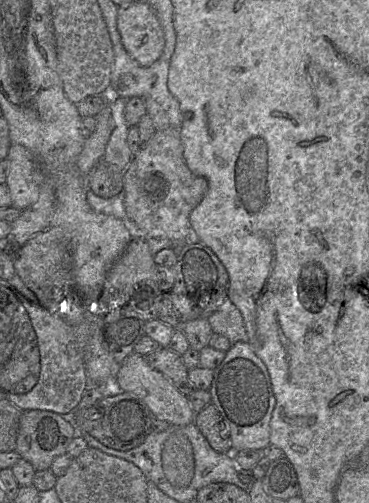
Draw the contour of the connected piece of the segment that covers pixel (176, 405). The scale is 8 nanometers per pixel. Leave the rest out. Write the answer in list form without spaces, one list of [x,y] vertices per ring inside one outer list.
[[[132,353],[120,363],[116,374],[116,386],[124,392],[134,394],[154,416],[171,425],[189,425],[194,422],[196,413],[191,408],[188,397],[181,394],[166,376],[153,369],[145,356]]]

